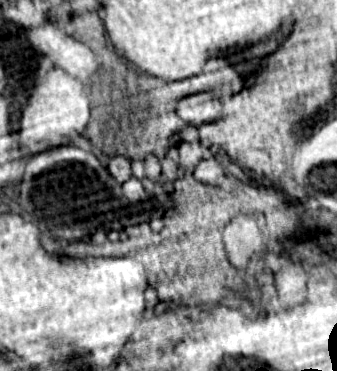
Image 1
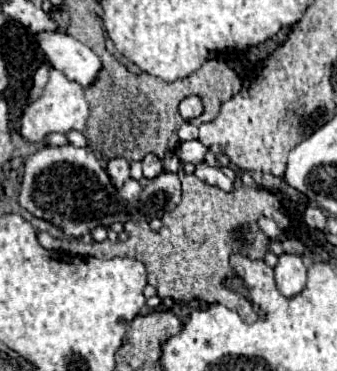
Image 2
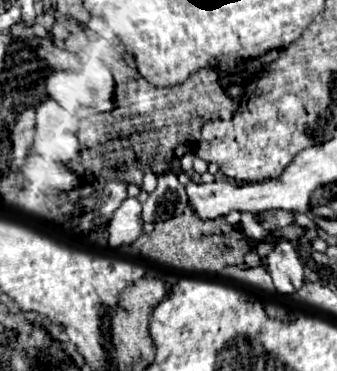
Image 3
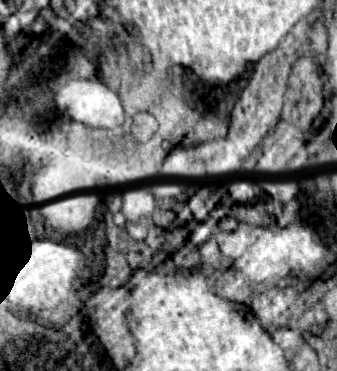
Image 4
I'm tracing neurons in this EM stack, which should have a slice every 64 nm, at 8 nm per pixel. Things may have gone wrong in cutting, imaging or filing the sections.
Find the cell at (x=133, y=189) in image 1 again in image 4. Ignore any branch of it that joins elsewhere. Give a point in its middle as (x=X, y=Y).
(x=138, y=207)

